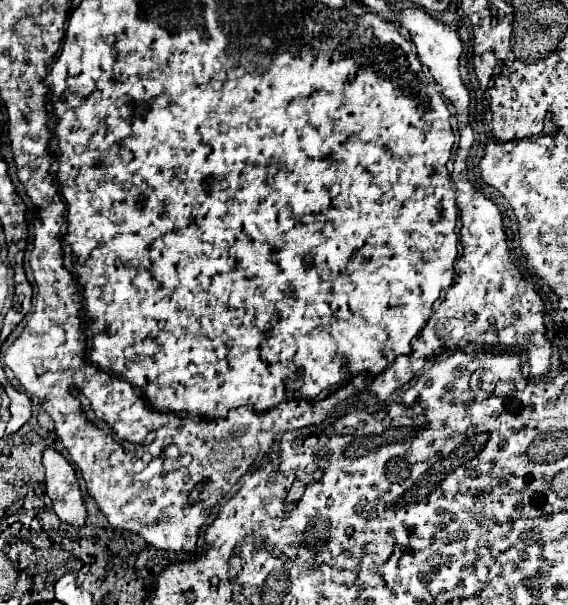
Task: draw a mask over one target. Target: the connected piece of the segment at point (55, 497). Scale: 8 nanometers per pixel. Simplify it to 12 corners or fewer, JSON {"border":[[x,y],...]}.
{"border":[[43,453],[47,495],[57,517],[83,527],[87,511],[73,467]]}

